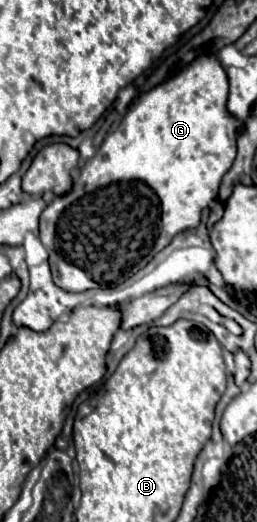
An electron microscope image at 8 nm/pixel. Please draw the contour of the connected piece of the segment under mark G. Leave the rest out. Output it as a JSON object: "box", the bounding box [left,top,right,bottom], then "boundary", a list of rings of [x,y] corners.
{"box":[40,55,240,293],"boundary":[[[214,55],[196,57],[178,75],[140,95],[118,129],[104,139],[96,155],[84,165],[72,193],[54,197],[40,215],[40,241],[48,251],[52,279],[60,289],[82,293],[112,285],[112,277],[118,283],[134,265],[144,259],[150,261],[178,233],[200,225],[202,209],[216,201],[220,179],[236,157],[236,129],[240,121],[226,111],[226,99],[228,77]]]}

